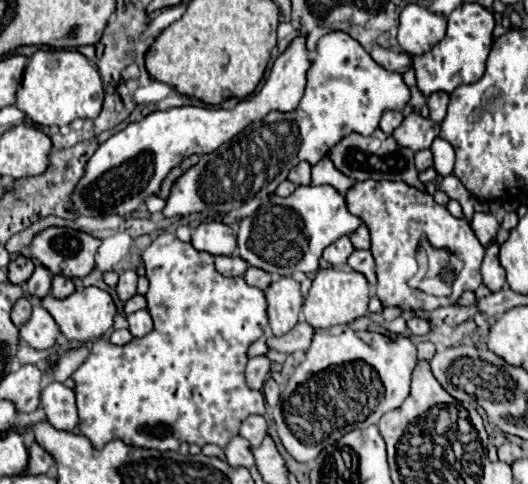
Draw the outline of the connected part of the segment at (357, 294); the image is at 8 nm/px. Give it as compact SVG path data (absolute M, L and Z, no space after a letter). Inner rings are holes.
M320 270L312 282L312 288L304 302L304 320L318 330L326 330L340 324L350 324L368 312L368 282L354 270Z

